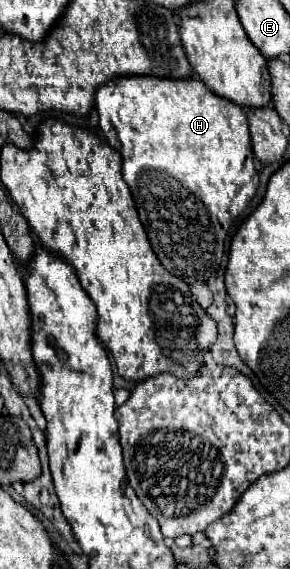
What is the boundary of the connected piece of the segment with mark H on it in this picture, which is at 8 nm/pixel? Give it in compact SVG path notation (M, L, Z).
M115 76L101 84L95 94L99 126L105 140L123 158L123 178L133 194L155 256L167 272L187 284L207 282L223 262L229 226L245 210L259 184L245 110L231 104L231 100L215 96L197 76L185 80Z

